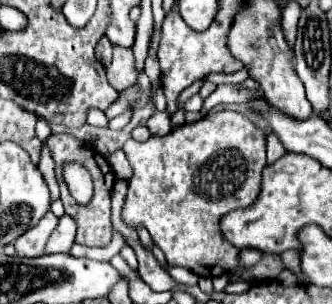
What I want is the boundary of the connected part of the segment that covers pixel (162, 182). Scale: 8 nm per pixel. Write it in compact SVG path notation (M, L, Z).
M234 111L206 113L204 119L196 123L184 123L182 127L170 131L166 137L150 137L148 141L128 139L122 147L126 153L134 175L130 179L126 205L122 209L122 217L132 221L134 225L144 225L152 235L152 241L164 251L166 261L176 267L188 267L198 277L218 277L228 273L238 273L240 281L258 283L266 279L276 279L284 267L280 265L280 257L274 253L262 255L262 261L250 269L240 267L240 251L224 241L220 233L220 219L234 211L252 205L260 193L260 177L266 167L266 133Z

